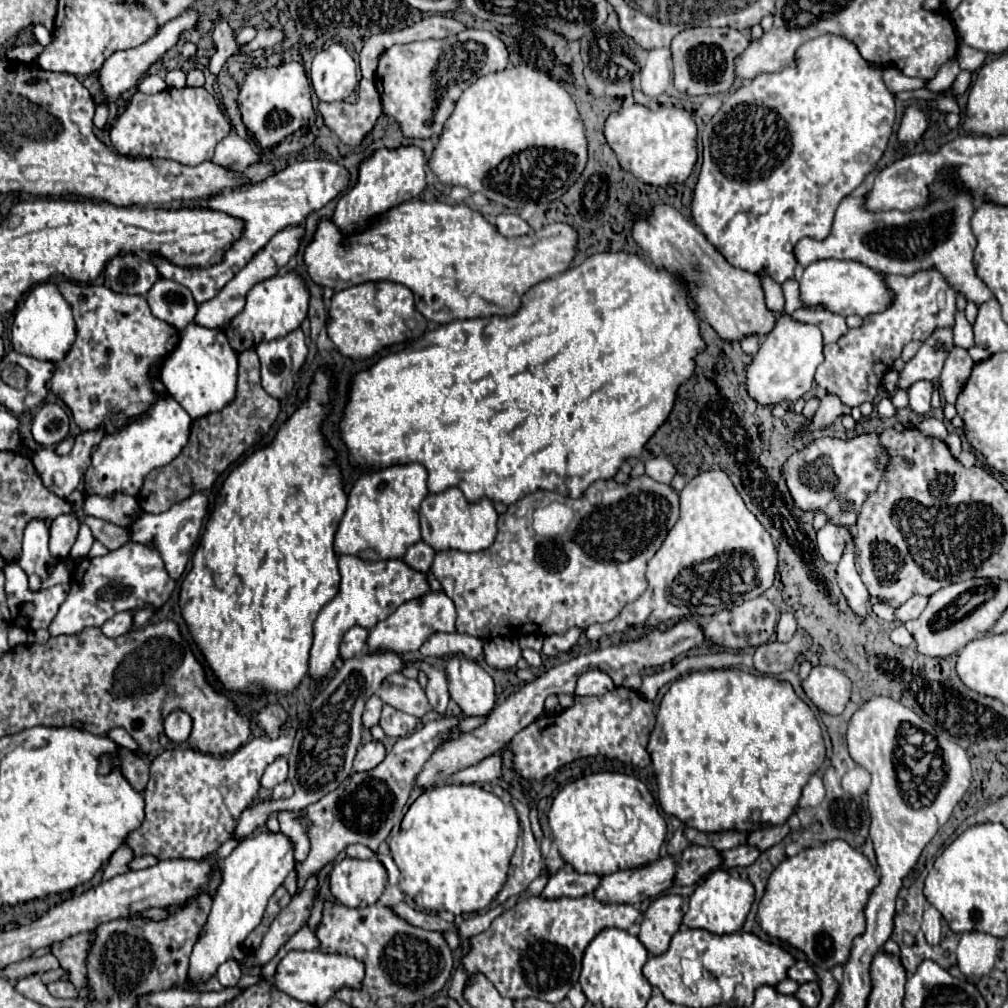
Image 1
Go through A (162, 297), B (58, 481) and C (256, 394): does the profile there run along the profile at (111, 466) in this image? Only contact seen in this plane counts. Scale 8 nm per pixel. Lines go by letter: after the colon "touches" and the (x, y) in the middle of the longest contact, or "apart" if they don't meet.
A: apart
B: touches (93, 453)
C: touches (168, 462)

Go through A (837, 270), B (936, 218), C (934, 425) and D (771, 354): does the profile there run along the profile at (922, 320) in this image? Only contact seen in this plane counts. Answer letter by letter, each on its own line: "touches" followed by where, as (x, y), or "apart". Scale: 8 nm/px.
A: touches (890, 299)
B: touches (927, 267)
C: apart
D: touches (819, 365)

